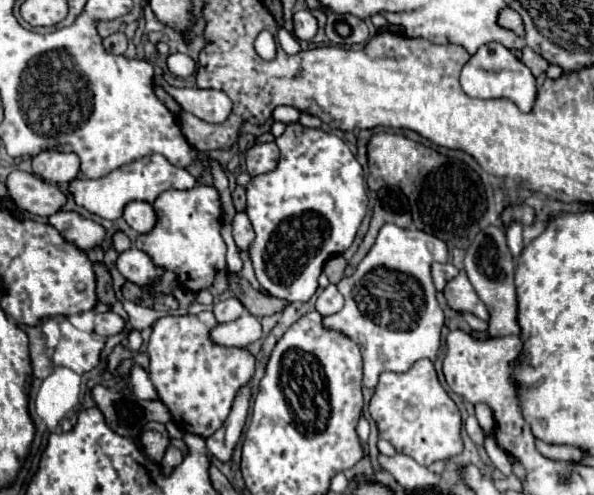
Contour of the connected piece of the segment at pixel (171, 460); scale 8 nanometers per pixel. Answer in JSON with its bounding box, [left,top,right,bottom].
[161,446,183,476]

